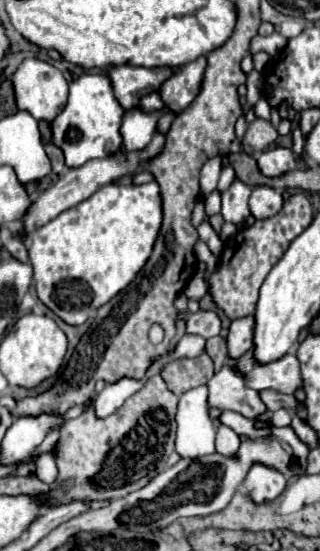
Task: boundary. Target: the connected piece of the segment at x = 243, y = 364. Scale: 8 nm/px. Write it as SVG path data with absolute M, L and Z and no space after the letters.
M252 350L246 352L240 360L228 360L228 366L238 368L244 374L244 380L254 390L276 390L282 394L294 394L298 388L302 388L302 376L300 376L300 362L290 352L284 358L254 366L252 364Z

